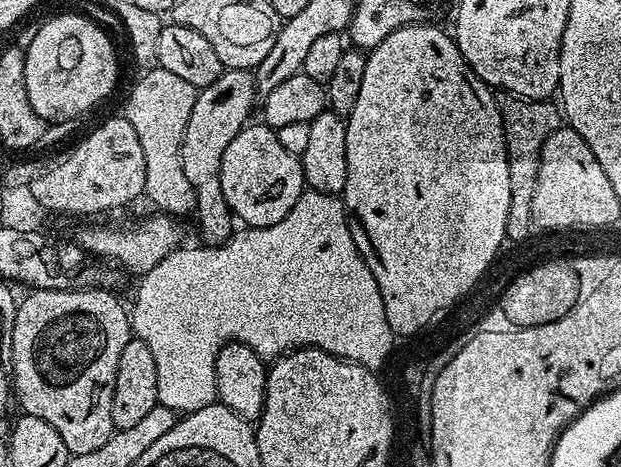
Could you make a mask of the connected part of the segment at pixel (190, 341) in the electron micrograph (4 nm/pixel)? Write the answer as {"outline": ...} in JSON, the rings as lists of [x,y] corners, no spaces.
{"outline":[[[307,188],[300,195],[300,199],[296,199],[296,207],[292,207],[292,211],[288,211],[288,215],[280,219],[280,223],[272,223],[272,227],[260,227],[259,229],[246,227],[241,231],[243,232],[242,250],[238,253],[238,265],[170,265],[171,263],[163,263],[152,267],[152,271],[148,271],[141,278],[142,286],[138,289],[134,309],[132,305],[132,329],[137,340],[148,343],[148,351],[152,351],[152,359],[156,359],[158,403],[173,409],[178,415],[194,413],[206,405],[215,404],[218,395],[216,357],[223,345],[230,341],[239,341],[252,347],[252,351],[256,351],[256,355],[264,359],[277,359],[283,353],[309,347],[323,349],[324,352],[331,353],[334,357],[343,357],[346,361],[354,361],[366,369],[378,371],[378,368],[389,359],[390,352],[394,349],[396,334],[390,329],[388,315],[384,315],[384,299],[380,295],[380,287],[354,242],[345,204],[335,194],[317,193],[315,189]]]}

